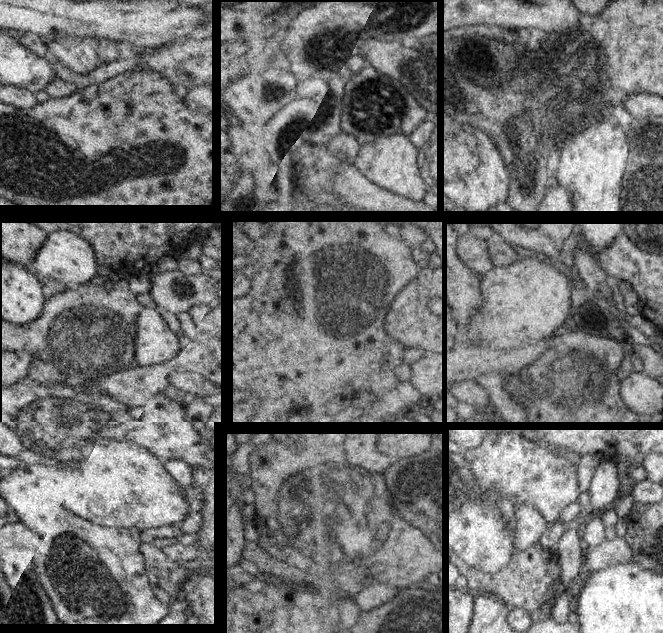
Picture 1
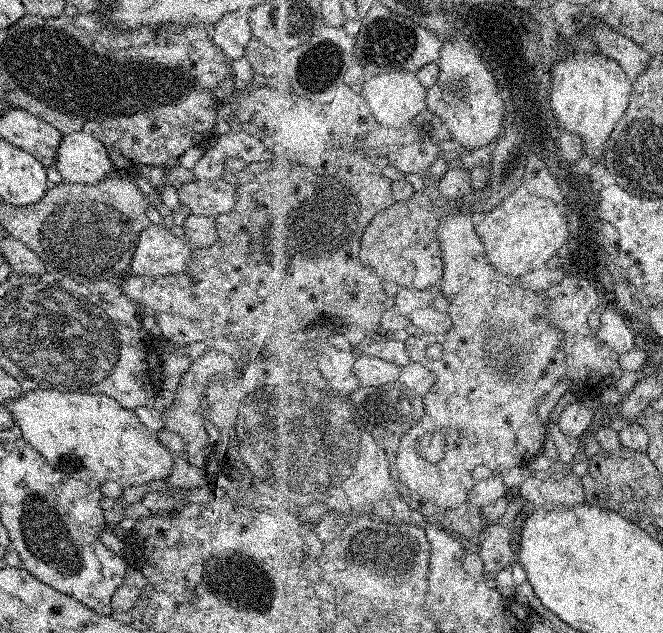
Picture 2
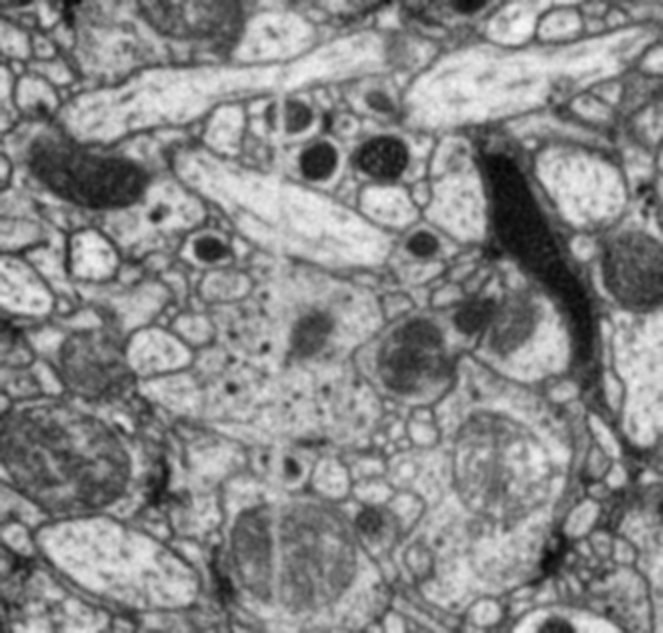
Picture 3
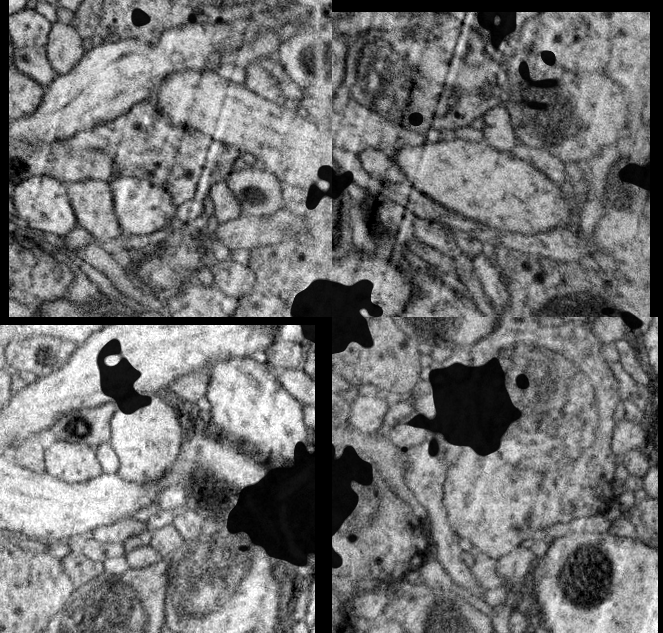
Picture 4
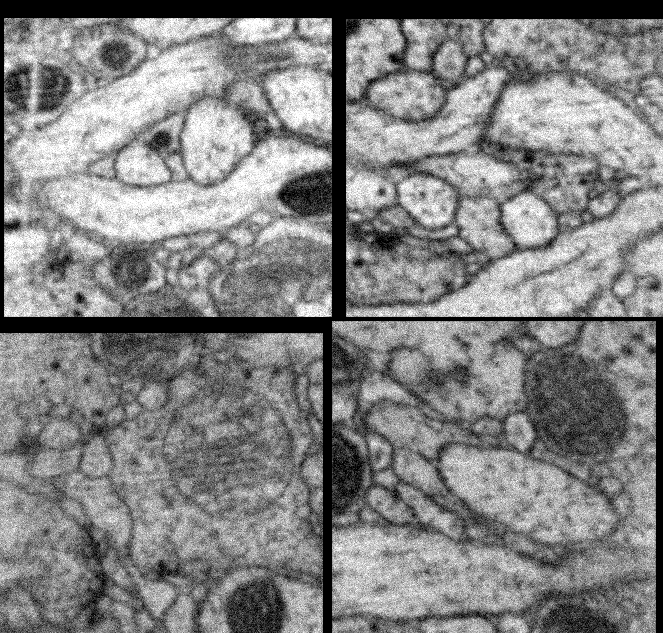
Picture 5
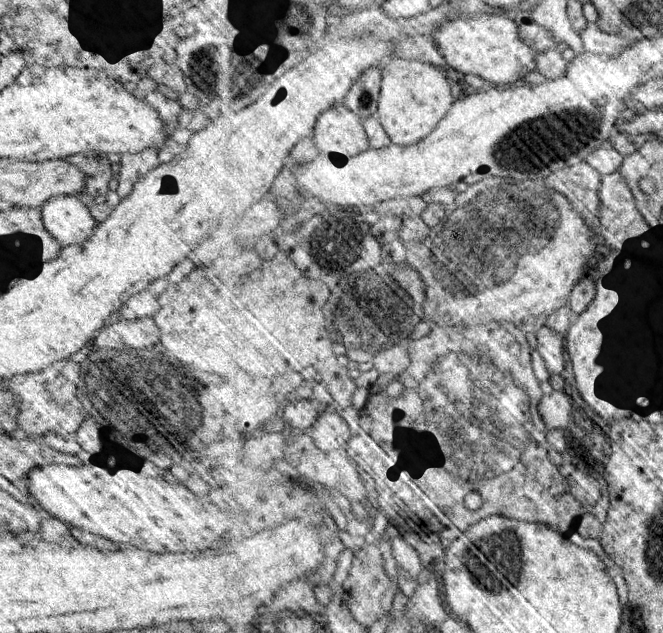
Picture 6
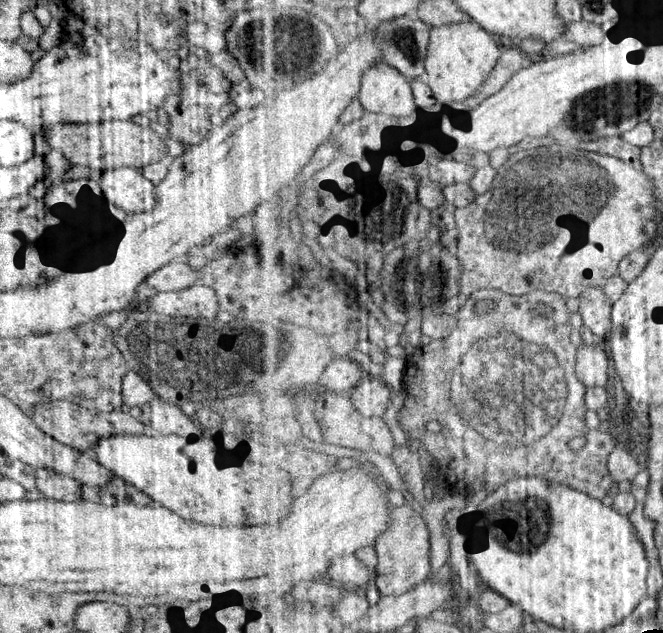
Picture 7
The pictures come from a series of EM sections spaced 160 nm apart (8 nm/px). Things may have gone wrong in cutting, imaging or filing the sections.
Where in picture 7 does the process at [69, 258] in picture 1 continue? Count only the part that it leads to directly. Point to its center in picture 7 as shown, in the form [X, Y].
[133, 193]

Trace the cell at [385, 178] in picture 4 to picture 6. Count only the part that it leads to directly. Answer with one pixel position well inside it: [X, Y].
[11, 516]

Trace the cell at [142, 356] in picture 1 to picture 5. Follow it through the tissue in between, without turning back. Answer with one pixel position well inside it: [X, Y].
[551, 327]

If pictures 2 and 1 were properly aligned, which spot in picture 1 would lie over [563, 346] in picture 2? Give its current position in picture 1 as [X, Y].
[589, 402]

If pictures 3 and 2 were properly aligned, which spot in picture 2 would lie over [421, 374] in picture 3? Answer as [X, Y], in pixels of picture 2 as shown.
[428, 257]

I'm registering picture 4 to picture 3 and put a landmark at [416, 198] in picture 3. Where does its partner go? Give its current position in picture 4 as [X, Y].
[100, 463]

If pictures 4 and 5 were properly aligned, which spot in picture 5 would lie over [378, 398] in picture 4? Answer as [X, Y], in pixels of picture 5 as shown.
[68, 426]

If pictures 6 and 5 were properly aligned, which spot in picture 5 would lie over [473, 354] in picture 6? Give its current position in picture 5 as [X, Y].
[245, 393]

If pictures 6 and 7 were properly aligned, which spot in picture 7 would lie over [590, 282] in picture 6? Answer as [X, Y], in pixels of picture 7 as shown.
[630, 254]

